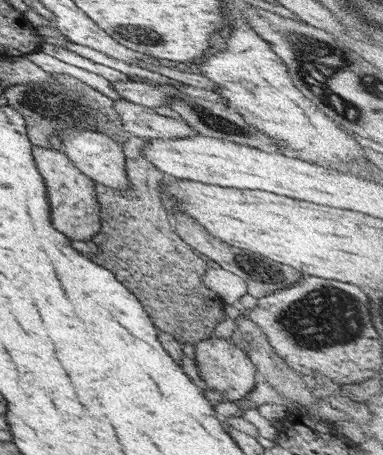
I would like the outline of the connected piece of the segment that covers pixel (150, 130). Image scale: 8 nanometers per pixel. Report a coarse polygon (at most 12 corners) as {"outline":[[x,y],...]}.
{"outline":[[114,101],[124,131],[145,139],[196,135],[183,121],[152,107]]}

